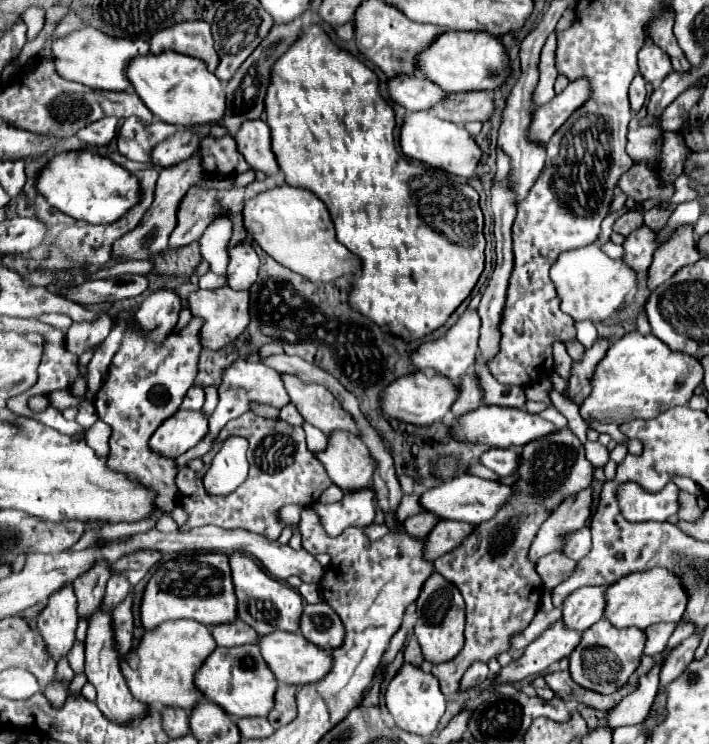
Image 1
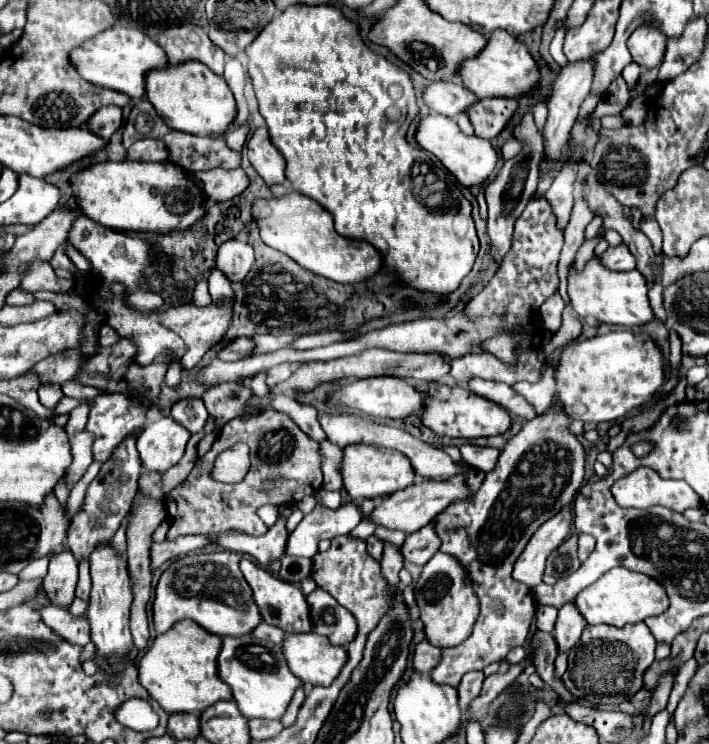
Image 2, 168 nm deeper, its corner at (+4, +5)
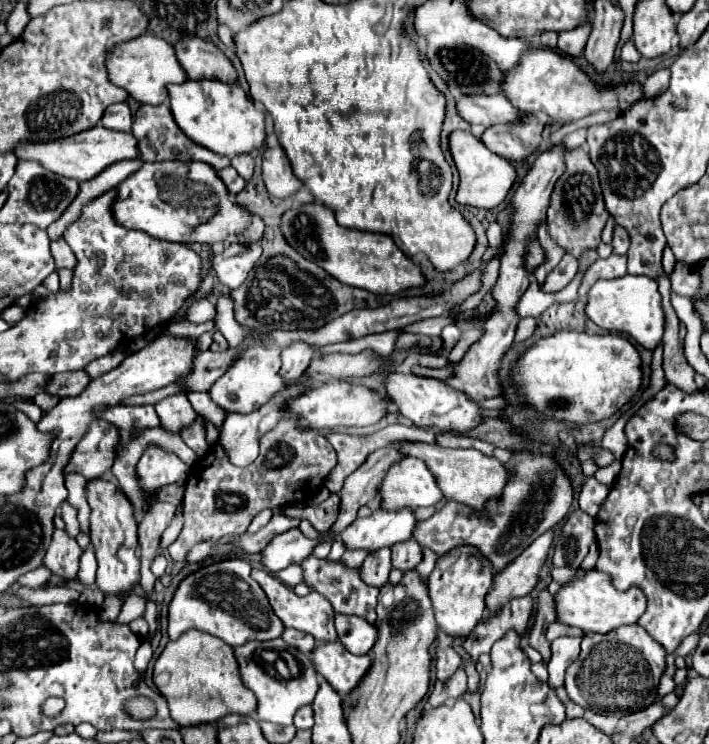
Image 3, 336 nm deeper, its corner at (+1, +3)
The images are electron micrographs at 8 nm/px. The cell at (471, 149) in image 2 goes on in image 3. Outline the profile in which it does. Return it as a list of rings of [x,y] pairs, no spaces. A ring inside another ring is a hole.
[[[459,129],[449,135],[449,151],[453,155],[453,161],[455,161],[459,177],[461,177],[457,197],[455,197],[455,201],[459,205],[469,205],[469,207],[479,207],[479,209],[493,209],[507,199],[507,195],[511,191],[511,185],[515,181],[515,169],[507,159],[489,151],[483,145],[483,141],[473,137],[469,131],[459,131]]]

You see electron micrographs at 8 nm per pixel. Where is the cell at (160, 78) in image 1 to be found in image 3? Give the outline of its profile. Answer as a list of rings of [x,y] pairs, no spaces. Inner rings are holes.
[[[187,79],[181,85],[167,85],[169,109],[181,131],[195,143],[225,155],[235,157],[239,153],[251,153],[265,141],[265,115],[239,85],[217,83],[217,79]]]

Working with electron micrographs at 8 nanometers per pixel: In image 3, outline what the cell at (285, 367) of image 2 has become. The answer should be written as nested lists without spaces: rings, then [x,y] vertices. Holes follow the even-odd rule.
[[[295,343],[293,347],[283,349],[283,353],[281,353],[283,365],[281,365],[281,373],[279,373],[281,379],[293,381],[293,379],[301,377],[313,359],[313,351],[315,349],[311,345],[305,345],[305,343]]]

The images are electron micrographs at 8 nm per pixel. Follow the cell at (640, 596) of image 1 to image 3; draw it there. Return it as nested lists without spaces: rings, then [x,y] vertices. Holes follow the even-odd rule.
[[[595,569],[587,571],[587,575],[581,581],[563,585],[555,597],[555,603],[557,603],[557,619],[561,623],[583,629],[585,633],[605,633],[621,625],[633,625],[647,609],[647,597],[637,585],[633,585],[627,591],[617,591],[611,585],[609,577],[597,573]]]

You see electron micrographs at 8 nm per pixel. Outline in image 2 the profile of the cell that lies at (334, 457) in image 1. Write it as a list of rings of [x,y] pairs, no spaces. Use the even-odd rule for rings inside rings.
[[[348,445],[344,447],[344,467],[342,477],[346,491],[350,493],[354,503],[360,503],[364,499],[378,499],[384,495],[390,495],[398,489],[404,489],[408,485],[414,485],[416,473],[410,465],[410,461],[392,449],[382,449],[374,445]]]

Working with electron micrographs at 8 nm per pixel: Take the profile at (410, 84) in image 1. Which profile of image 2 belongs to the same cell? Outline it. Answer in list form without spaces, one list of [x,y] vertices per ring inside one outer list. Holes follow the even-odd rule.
[[[436,81],[426,89],[424,101],[432,113],[456,117],[456,115],[464,113],[470,105],[474,105],[478,101],[478,97],[474,93],[470,93],[470,89],[466,89],[458,83]]]

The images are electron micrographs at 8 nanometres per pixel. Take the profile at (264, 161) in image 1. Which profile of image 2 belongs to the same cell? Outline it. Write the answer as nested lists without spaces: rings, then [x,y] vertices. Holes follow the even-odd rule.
[[[258,127],[252,133],[252,139],[248,141],[248,159],[268,187],[286,181],[284,157],[272,145],[266,127]]]

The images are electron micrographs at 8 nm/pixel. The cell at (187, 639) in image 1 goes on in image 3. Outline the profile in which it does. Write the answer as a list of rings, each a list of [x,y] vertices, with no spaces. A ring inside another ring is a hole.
[[[187,631],[179,639],[165,645],[153,667],[153,681],[167,699],[171,717],[181,727],[213,723],[229,713],[251,715],[257,707],[253,693],[241,683],[237,661],[233,659],[233,647],[201,631]]]

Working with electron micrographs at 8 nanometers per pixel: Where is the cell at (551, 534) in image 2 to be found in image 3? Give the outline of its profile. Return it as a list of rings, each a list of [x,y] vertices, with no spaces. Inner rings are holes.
[[[545,531],[539,539],[533,541],[509,567],[505,567],[501,573],[493,579],[493,589],[487,595],[487,611],[493,615],[499,605],[513,597],[525,597],[531,595],[531,591],[541,581],[541,567],[545,565],[545,559],[549,555],[549,549],[553,545],[553,531]]]

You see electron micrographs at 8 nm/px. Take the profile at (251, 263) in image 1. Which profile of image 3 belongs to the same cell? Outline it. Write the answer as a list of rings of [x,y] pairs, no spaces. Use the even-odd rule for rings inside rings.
[[[259,243],[229,245],[229,247],[225,247],[223,253],[217,253],[213,257],[213,269],[225,287],[235,289],[247,279],[249,271],[253,269],[253,265],[259,257],[261,257]]]

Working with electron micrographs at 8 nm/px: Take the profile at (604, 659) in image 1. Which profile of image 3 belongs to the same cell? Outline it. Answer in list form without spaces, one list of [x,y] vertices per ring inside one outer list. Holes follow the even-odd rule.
[[[625,625],[609,633],[587,633],[579,657],[569,665],[565,689],[571,701],[595,713],[629,713],[655,701],[659,679],[665,671],[665,649],[641,627]]]

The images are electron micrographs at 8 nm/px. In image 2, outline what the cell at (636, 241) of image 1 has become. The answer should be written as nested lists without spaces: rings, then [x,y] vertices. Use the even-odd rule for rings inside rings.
[[[624,243],[614,247],[614,249],[606,249],[598,259],[610,271],[632,271],[632,269],[636,269],[636,259]]]

